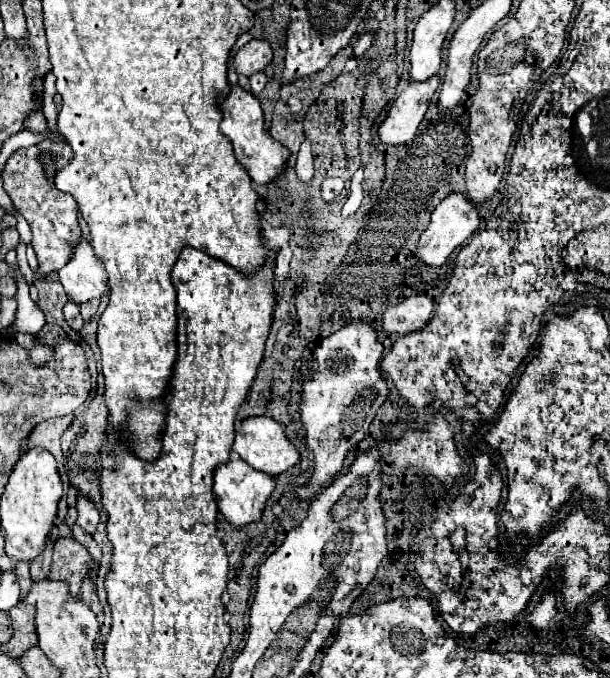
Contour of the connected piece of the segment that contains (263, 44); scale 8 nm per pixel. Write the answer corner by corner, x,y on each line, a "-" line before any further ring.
252,39
248,41
234,57
236,71
246,75
246,73
256,73
264,71
266,65
272,61
272,45
268,39

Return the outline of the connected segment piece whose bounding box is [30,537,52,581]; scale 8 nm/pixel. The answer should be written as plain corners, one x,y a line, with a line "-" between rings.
46,537
46,545
44,551
30,563
30,575
34,581
42,581
48,577
48,569
50,569
50,557
52,557
52,539

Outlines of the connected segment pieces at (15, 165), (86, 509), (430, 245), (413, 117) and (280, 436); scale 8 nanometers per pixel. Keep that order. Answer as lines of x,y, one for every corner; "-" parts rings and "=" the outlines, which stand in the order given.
44,141
42,145
32,145
28,149
18,149
4,165
2,181
4,189
10,195
14,207
24,215
32,229
32,247
38,257
40,275
48,275
50,271
58,271
66,265
66,261
72,255
72,245
80,239
80,225
78,225
78,205
72,199
72,195
62,193
54,189
46,177
44,167
38,161
38,155
42,151
56,151
58,145
52,145
50,141
=
78,495
78,519
76,519
76,525
80,525
84,529
84,533
92,535
96,531
96,525
100,521
98,517
98,509
94,507
92,501
88,501
84,495
=
450,193
432,213
430,225
426,227
426,231
420,235
418,241
418,259
428,265
428,267
440,267
450,253
460,247
480,225
480,215
478,209
462,195
462,193
=
434,75
422,83
410,83
398,95
378,129
378,137
386,147
408,143
414,137
438,85
440,81
=
246,417
246,419
242,419
236,427
236,439
234,439
232,451
236,451
248,465
252,465
258,471
264,471
272,477
290,469
300,459
296,447
286,439
282,427
270,417

